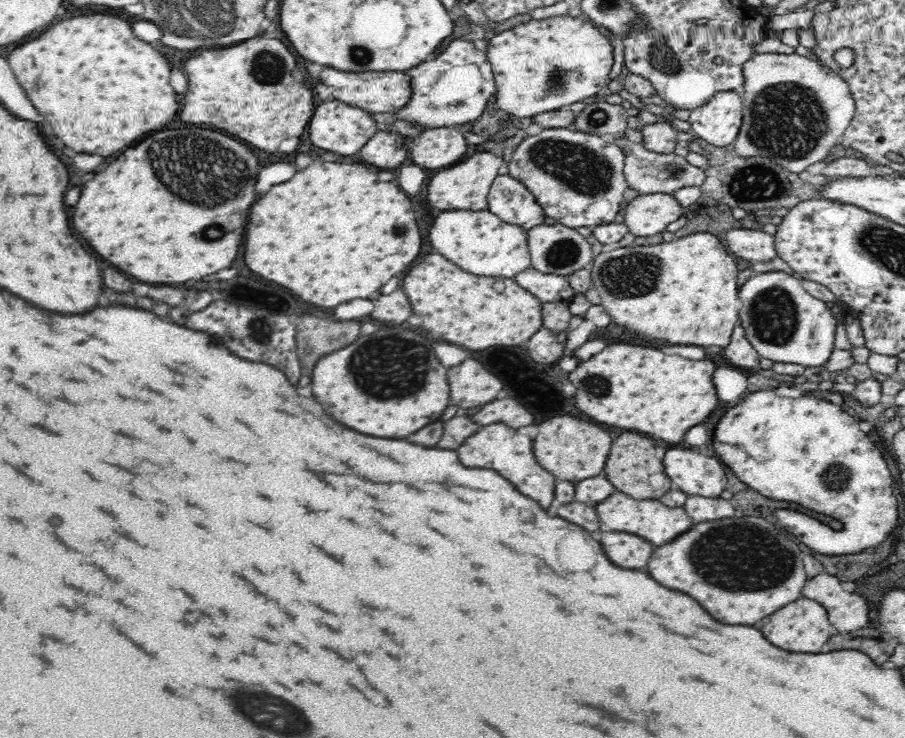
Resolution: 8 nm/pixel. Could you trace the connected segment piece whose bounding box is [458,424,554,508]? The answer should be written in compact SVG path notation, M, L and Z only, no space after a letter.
M492 424L484 426L480 434L470 438L460 450L458 458L466 466L478 466L496 470L502 474L502 478L510 480L524 496L536 500L542 508L548 508L554 500L554 476L548 474L534 458L532 452L532 438L536 438L536 426L520 426L520 430L514 430L504 424Z

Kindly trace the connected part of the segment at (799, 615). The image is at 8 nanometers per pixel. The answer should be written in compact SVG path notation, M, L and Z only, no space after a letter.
M800 598L800 600L784 606L784 608L780 608L776 614L770 614L768 618L764 618L758 624L760 624L758 630L764 634L764 638L768 638L774 646L788 650L788 652L818 654L822 650L822 646L836 634L836 630L828 622L826 610L818 602L812 602L806 598Z

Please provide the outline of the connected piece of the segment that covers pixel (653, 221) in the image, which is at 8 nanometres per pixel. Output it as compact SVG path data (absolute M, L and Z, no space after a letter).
M672 194L638 195L624 210L624 223L634 236L654 236L682 216L682 207Z

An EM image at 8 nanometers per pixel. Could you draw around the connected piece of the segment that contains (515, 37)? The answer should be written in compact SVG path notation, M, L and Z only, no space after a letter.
M554 16L546 20L530 20L505 30L487 42L485 52L495 78L495 95L498 106L520 120L530 119L544 112L568 108L574 102L595 96L610 81L608 74L614 62L611 37L587 19Z

